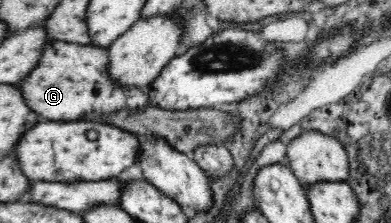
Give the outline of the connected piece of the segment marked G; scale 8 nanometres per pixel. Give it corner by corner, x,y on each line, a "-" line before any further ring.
49,42
43,48
39,66
35,66
35,70
31,70
31,74
21,82
23,98
27,98
27,106
31,106
31,110
47,120
79,120
83,114
87,120
91,120
99,118
99,114
109,114
119,108
140,111
153,106
149,103
149,90
128,86
121,88
117,84
111,84
107,78
107,64
107,48

